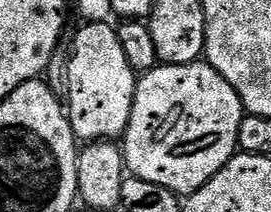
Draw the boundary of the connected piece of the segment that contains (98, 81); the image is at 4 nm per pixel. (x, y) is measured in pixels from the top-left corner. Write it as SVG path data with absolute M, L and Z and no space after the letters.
M110 21L80 25L80 30L75 34L75 43L69 46L65 109L76 139L83 144L96 140L115 140L126 134L129 116L133 112L137 72L129 60L125 60L125 48L121 48L118 29L111 25Z

